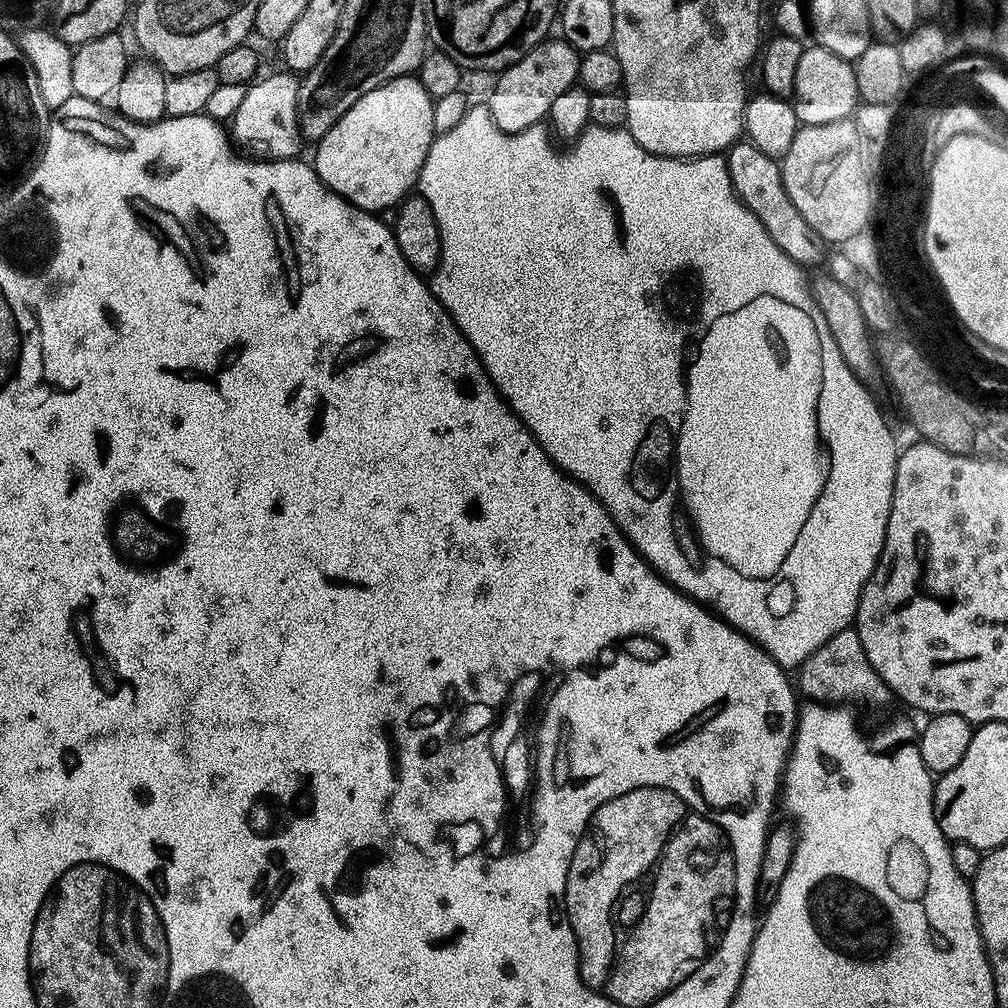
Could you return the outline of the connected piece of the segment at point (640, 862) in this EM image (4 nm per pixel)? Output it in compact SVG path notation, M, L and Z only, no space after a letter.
M640 784L612 796L604 806L598 808L592 822L584 830L570 874L568 904L570 918L576 930L576 940L582 946L582 970L588 982L596 984L602 980L610 960L610 950L616 946L626 946L628 932L636 932L636 922L640 920L640 900L652 900L664 866L664 852L669 847L672 832L678 825L680 802L660 786Z

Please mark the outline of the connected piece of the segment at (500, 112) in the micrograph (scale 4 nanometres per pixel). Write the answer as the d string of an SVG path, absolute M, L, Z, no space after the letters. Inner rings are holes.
M545 39L531 48L518 62L503 69L495 77L496 89L489 94L486 106L494 122L503 132L521 132L541 123L547 117L550 106L562 90L573 87L580 74L581 53L563 39Z

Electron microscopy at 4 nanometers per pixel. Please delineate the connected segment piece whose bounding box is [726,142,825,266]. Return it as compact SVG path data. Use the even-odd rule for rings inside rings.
M750 142L733 144L727 149L726 159L733 190L740 197L741 202L752 211L754 218L762 222L766 234L770 234L772 241L793 262L801 266L816 264L820 259L823 261L825 245L806 222L806 218L798 214L798 206L790 202L790 194L786 194L781 161L777 157L762 154L762 150L758 150Z

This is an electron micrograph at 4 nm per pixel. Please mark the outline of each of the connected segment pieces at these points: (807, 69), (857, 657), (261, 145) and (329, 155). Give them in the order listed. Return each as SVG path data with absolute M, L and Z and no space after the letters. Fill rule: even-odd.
M819 46L805 47L794 78L794 107L801 125L829 124L847 120L853 114L858 97L853 65L838 54ZM812 47L812 48L811 48Z
M852 626L843 628L841 632L834 634L834 638L830 638L830 642L822 642L822 646L814 650L814 654L810 654L810 658L806 658L806 662L802 662L800 667L795 669L794 684L801 697L808 696L804 698L833 706L840 706L847 702L852 706L865 704L868 708L880 708L887 700L893 699L893 694L886 686L886 682L878 678L878 670L870 666L870 658L866 658L866 650L862 650L862 638L858 638L855 627Z
M287 70L279 71L265 80L260 78L247 85L246 98L242 98L242 106L238 106L238 110L232 115L230 136L241 149L249 148L252 151L249 153L263 154L273 160L286 160L301 155L302 137L296 109L300 80Z
M411 75L399 76L389 84L370 90L370 94L362 94L362 98L358 98L358 102L354 102L354 106L350 106L350 110L346 110L346 114L342 114L342 118L338 118L338 122L334 122L331 130L315 145L317 174L331 191L337 192L356 208L373 214L383 213L383 208L395 209L417 187L420 171L426 163L426 154L434 139L433 103L419 79Z

